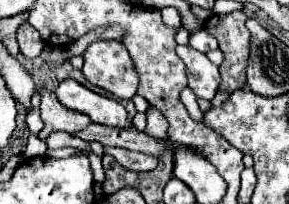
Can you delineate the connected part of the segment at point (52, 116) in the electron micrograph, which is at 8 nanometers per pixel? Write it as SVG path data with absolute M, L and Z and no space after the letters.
M39 88L39 94L41 94L41 120L45 124L45 128L39 132L41 140L45 140L53 130L73 134L77 130L83 130L91 122L81 112L73 112L63 104L59 104L57 96L47 88Z

